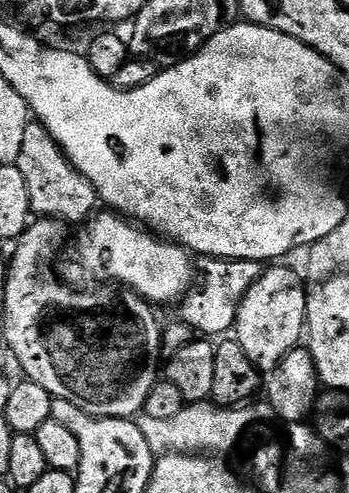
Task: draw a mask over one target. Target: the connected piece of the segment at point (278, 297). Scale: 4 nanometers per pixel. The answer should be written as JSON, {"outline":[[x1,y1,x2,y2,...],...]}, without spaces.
{"outline":[[275,264,270,268,264,269,257,281,249,288,247,295,243,297,239,310,235,313,233,323,234,341,241,344,241,348,245,352,245,356,249,356,249,360,260,372,266,372,283,359,290,350,296,349,304,341,305,327,307,325,307,287,304,279,295,270,283,266,287,264]]}

